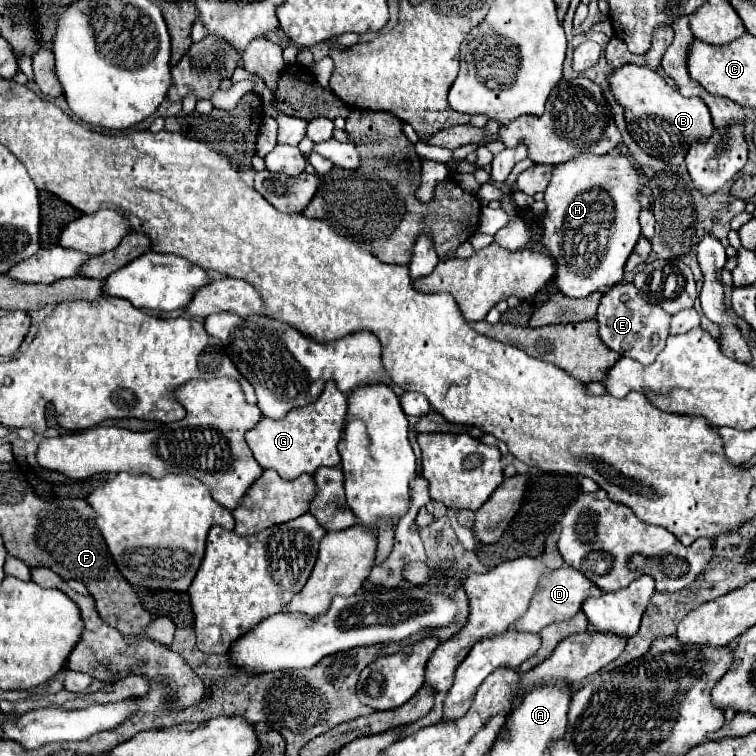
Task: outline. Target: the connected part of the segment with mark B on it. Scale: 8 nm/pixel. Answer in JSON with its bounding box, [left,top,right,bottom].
[609,65,715,165]

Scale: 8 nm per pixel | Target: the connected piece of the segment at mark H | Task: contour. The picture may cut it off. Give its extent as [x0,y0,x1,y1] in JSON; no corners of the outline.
[543,153,643,297]

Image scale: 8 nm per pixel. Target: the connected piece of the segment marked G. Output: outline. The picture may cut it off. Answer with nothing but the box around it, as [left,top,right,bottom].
[245,381,347,479]

